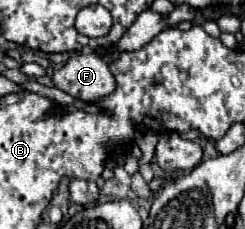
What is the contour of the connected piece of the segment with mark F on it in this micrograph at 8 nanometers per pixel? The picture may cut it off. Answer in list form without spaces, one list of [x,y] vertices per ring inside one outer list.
[[[80,53],[52,75],[54,87],[86,103],[108,97],[114,89],[114,77],[108,65],[96,53]]]

